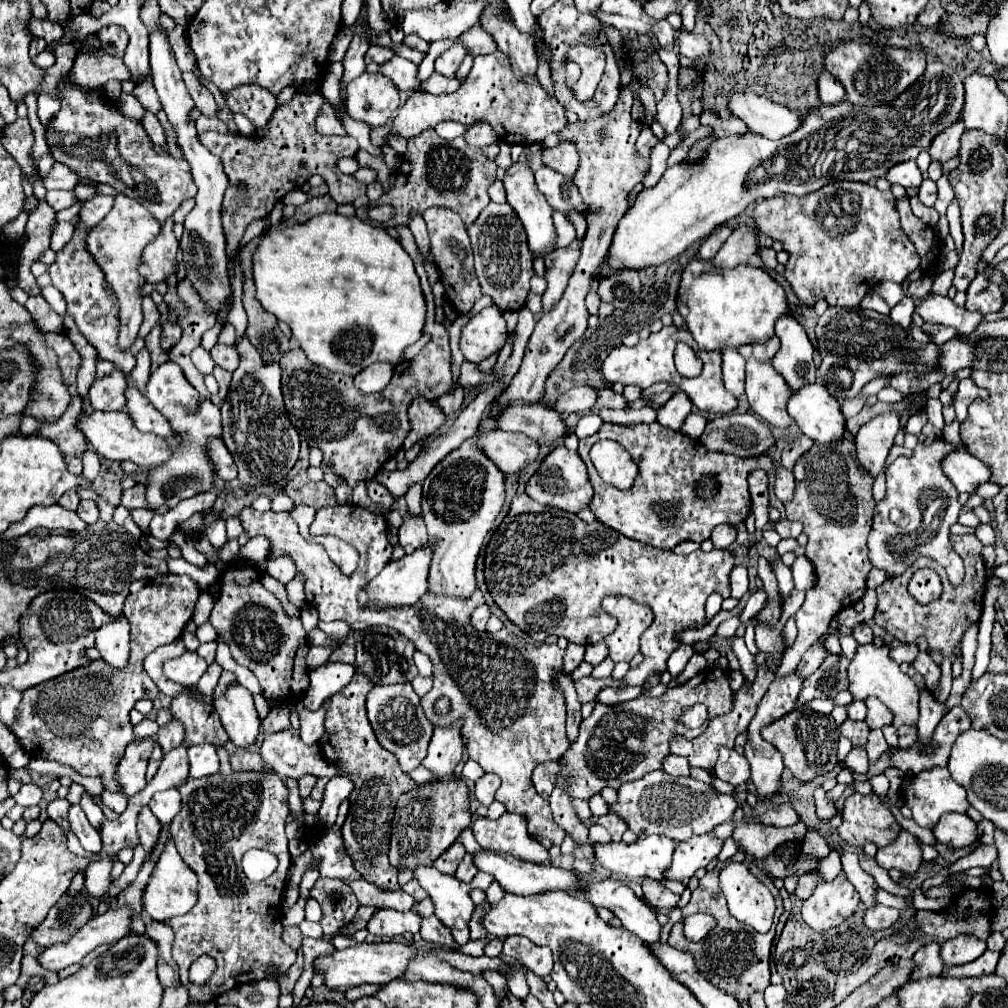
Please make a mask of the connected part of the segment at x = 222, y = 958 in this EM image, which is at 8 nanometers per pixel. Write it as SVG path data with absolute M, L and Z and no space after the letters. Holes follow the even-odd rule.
M235 771L231 775L213 773L201 779L187 777L187 781L179 785L179 793L181 793L181 811L177 813L177 817L173 817L169 825L169 833L181 859L199 877L199 899L187 915L173 917L173 921L169 921L169 927L175 933L173 959L179 965L181 983L189 989L189 1001L207 1003L229 991L233 985L241 985L247 981L261 981L271 973L273 975L277 973L281 977L295 963L295 951L289 945L285 945L281 939L283 933L281 897L287 883L287 871L291 867L291 855L287 851L287 837L285 837L285 819L289 815L287 809L289 789L275 771L263 771L263 773ZM253 847L265 849L279 859L277 871L261 883L251 883L241 869L243 853ZM201 955L213 957L217 961L217 969L207 983L195 985L189 979L189 967Z

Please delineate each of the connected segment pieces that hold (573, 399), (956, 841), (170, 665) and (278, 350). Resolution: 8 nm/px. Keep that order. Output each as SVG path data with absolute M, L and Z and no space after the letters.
M573 387L569 393L563 393L557 399L555 409L557 411L567 411L567 413L587 413L595 407L599 393L595 387Z
M945 813L933 827L939 843L949 847L969 847L977 843L977 827L965 813Z
M183 653L177 659L169 659L163 663L163 673L167 679L179 685L197 685L201 675L205 673L207 663L197 653Z
M253 239L249 245L245 245L241 249L241 255L239 255L243 273L245 273L243 307L245 307L247 317L249 317L247 337L257 347L257 351L261 353L261 357L265 361L279 361L287 351L291 351L291 341L277 327L277 319L269 317L269 313L265 313L261 309L261 305L257 305L253 281L249 277L249 257L253 257L253 249L257 247L257 241L259 239Z

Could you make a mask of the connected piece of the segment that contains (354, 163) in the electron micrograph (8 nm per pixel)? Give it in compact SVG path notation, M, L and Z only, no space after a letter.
M343 157L337 162L337 168L344 174L353 175L360 165L355 157Z

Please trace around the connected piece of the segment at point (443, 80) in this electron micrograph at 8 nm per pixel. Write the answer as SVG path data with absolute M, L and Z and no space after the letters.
M433 73L421 87L419 91L427 91L427 93L433 93L433 95L441 95L441 93L451 93L459 87L461 83L453 77L453 79L447 79L447 77L439 77L437 73Z

